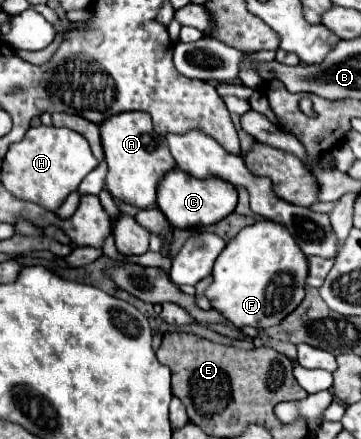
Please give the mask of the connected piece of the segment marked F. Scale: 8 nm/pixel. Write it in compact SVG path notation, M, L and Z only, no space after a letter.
M263 220L243 228L219 254L213 266L213 282L205 290L211 308L217 310L235 328L271 328L291 314L305 292L307 258L287 232L277 222Z

